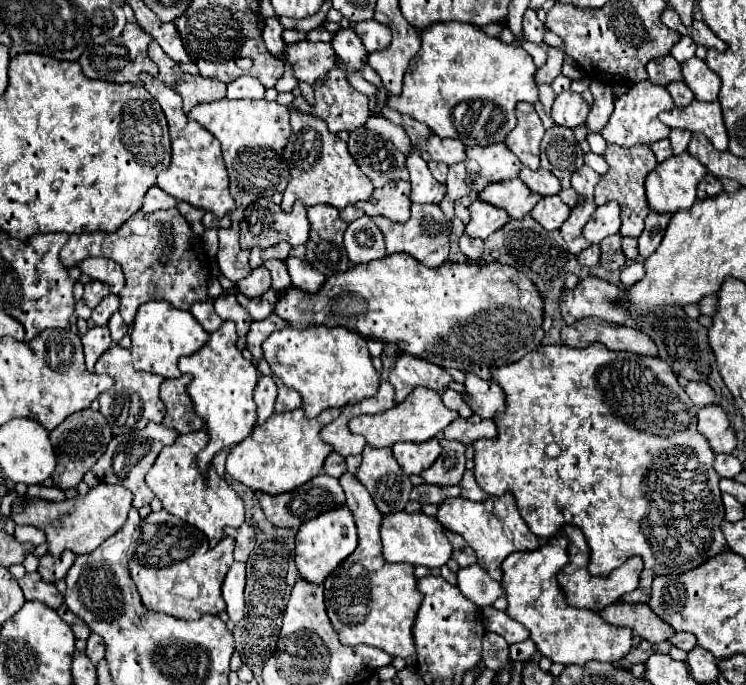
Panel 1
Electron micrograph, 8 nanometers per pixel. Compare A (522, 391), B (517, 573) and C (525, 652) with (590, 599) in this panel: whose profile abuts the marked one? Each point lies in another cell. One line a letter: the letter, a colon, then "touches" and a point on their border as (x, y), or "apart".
A: touches (590, 554)
B: touches (561, 587)
C: apart

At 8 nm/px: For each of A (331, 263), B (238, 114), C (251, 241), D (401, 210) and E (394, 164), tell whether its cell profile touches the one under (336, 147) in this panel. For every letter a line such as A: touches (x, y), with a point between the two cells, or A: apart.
A: touches (324, 203)
B: touches (284, 151)
C: touches (293, 207)
D: touches (367, 200)
E: touches (359, 166)

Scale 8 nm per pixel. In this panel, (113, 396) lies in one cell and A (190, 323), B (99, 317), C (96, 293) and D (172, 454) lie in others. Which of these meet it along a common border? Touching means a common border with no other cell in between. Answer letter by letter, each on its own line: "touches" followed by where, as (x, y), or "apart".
A: touches (142, 370)
B: apart
C: apart
D: apart

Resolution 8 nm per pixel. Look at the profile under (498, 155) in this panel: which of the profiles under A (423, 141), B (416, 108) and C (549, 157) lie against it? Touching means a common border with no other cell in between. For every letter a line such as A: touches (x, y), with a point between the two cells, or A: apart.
A: touches (462, 160)
B: touches (484, 145)
C: apart

